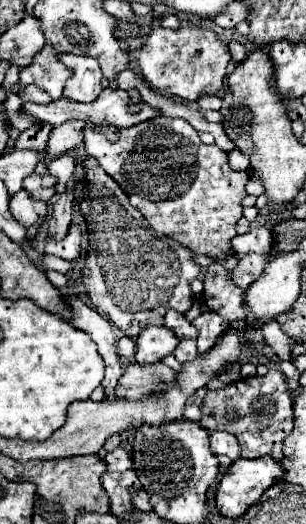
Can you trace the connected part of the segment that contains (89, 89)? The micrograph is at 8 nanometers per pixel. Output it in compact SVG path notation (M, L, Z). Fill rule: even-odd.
M59 54L59 62L73 70L69 86L65 86L65 98L75 102L93 102L101 94L101 68L91 56Z

